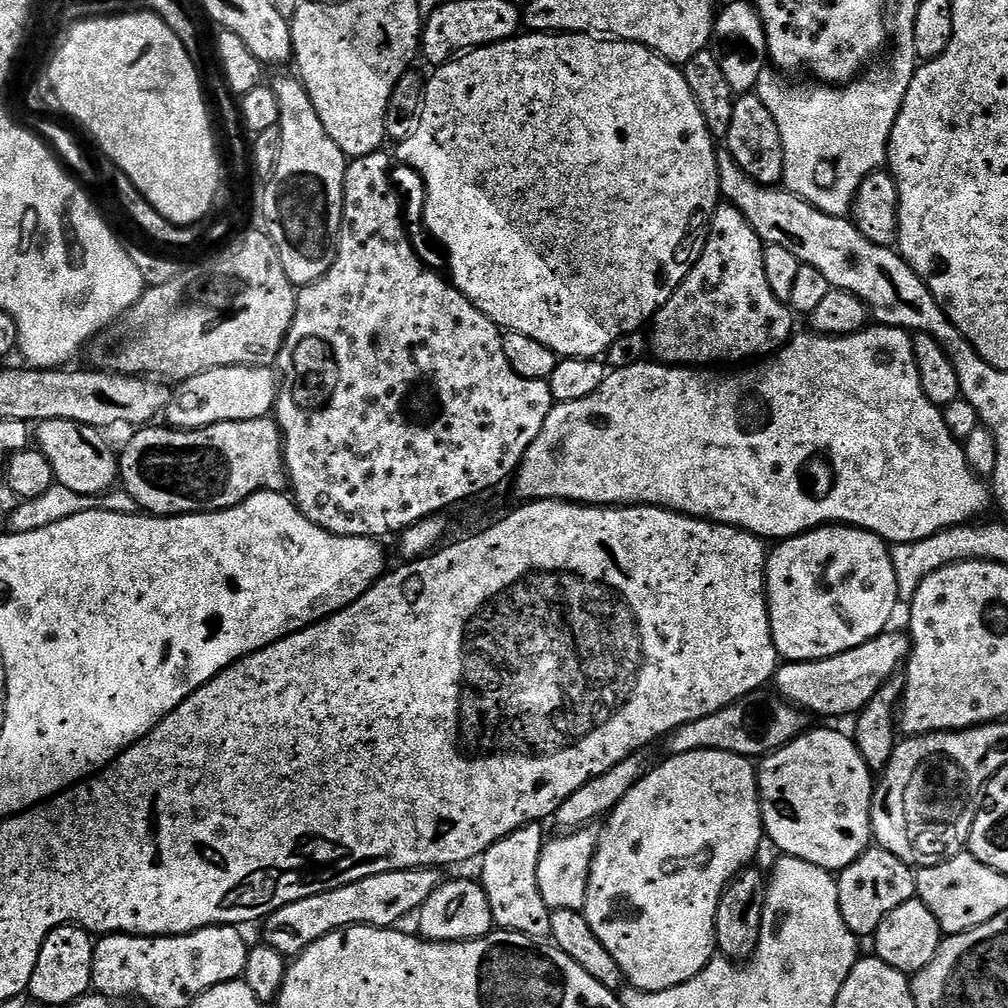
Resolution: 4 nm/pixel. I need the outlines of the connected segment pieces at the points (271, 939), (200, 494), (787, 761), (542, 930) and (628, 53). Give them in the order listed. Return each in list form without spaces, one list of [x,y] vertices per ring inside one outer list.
[[[407,868],[386,874],[374,874],[358,882],[350,882],[329,892],[314,894],[298,902],[290,902],[262,921],[263,943],[278,950],[286,958],[295,958],[310,945],[331,932],[353,928],[355,924],[369,924],[375,928],[391,928],[399,925],[403,916],[419,913],[430,894],[442,882],[436,868]]]
[[[275,419],[222,422],[205,428],[144,426],[128,440],[119,453],[120,479],[123,491],[132,496],[140,510],[153,516],[183,516],[198,512],[221,512],[238,506],[256,492],[284,492],[289,487],[284,466],[284,437]]]
[[[815,728],[792,740],[785,748],[768,753],[759,761],[758,815],[767,839],[768,836],[772,839],[777,853],[802,858],[802,862],[814,862],[814,866],[822,866],[828,872],[839,874],[863,852],[867,852],[873,843],[874,773],[866,766],[851,735],[843,736],[832,728]]]
[[[540,822],[524,824],[509,836],[503,836],[498,842],[491,844],[482,857],[484,865],[480,868],[478,880],[484,886],[484,893],[490,902],[490,910],[492,911],[492,923],[497,929],[506,932],[521,932],[533,938],[548,938],[552,935],[550,930],[552,914],[546,906],[546,902],[542,902],[542,890],[538,890],[538,858],[546,839],[544,827],[545,825]]]
[[[533,32],[531,34],[517,34],[510,40],[503,40],[497,44],[488,44],[485,48],[473,48],[461,55],[453,58],[446,64],[439,65],[436,72],[431,77],[427,77],[424,86],[424,105],[422,114],[418,122],[418,130],[410,134],[410,138],[399,141],[395,145],[394,156],[408,168],[413,168],[418,175],[424,179],[424,224],[428,227],[428,232],[448,251],[448,264],[452,267],[451,283],[462,295],[471,302],[486,318],[493,320],[504,332],[517,332],[526,334],[526,338],[534,338],[542,342],[542,346],[550,346],[550,350],[556,352],[557,357],[567,358],[577,356],[583,360],[600,358],[607,353],[614,342],[623,336],[631,336],[641,331],[640,327],[647,325],[656,311],[678,290],[678,286],[690,274],[690,270],[698,262],[702,250],[708,241],[708,234],[712,230],[712,219],[717,208],[722,203],[720,195],[720,161],[718,159],[718,148],[715,148],[712,131],[706,126],[706,118],[702,118],[702,110],[686,82],[683,71],[670,60],[665,60],[657,52],[652,52],[646,46],[635,44],[629,40],[614,40],[611,38],[601,38],[596,34],[545,34],[543,32]]]

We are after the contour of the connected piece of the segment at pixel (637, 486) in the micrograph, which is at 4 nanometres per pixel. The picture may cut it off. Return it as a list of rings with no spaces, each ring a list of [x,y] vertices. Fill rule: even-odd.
[[[869,326],[863,332],[855,332],[849,336],[807,335],[793,335],[792,339],[779,352],[775,353],[771,358],[757,363],[760,364],[757,368],[744,366],[736,370],[741,370],[741,372],[732,370],[701,370],[696,366],[669,366],[659,362],[651,362],[652,364],[648,364],[649,362],[641,362],[634,366],[626,366],[625,368],[609,371],[604,377],[602,386],[598,386],[598,390],[594,390],[594,394],[590,394],[590,398],[582,398],[578,402],[566,402],[565,404],[553,403],[550,414],[546,418],[546,422],[542,426],[538,438],[534,438],[534,442],[530,442],[530,446],[524,451],[524,461],[520,463],[520,467],[514,473],[517,490],[524,495],[523,499],[528,502],[533,500],[567,500],[571,503],[583,504],[585,506],[635,506],[638,504],[650,504],[658,508],[668,508],[672,512],[681,512],[684,516],[707,518],[713,524],[725,524],[731,528],[740,528],[743,532],[751,534],[751,536],[759,536],[765,542],[788,540],[791,536],[802,534],[810,528],[822,528],[825,524],[846,524],[854,528],[861,528],[867,532],[878,534],[883,540],[887,540],[889,545],[905,544],[906,542],[918,542],[922,538],[930,538],[936,532],[941,532],[947,528],[956,528],[960,524],[966,524],[983,517],[980,515],[987,510],[988,504],[990,508],[989,485],[968,467],[961,441],[955,440],[950,434],[944,422],[943,411],[937,405],[932,404],[930,398],[926,398],[926,394],[922,390],[922,382],[918,378],[918,368],[916,366],[916,359],[914,358],[914,350],[912,349],[913,333],[909,332],[907,328]]]

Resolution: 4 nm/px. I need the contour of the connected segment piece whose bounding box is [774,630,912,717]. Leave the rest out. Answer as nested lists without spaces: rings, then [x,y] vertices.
[[[885,630],[870,642],[862,642],[862,646],[854,646],[854,650],[846,650],[837,656],[831,656],[825,660],[797,660],[795,662],[784,662],[776,669],[774,677],[775,691],[789,704],[816,716],[848,716],[859,714],[878,694],[880,687],[901,671],[902,665],[907,661],[908,653],[912,651],[912,641],[907,635],[900,632]]]

